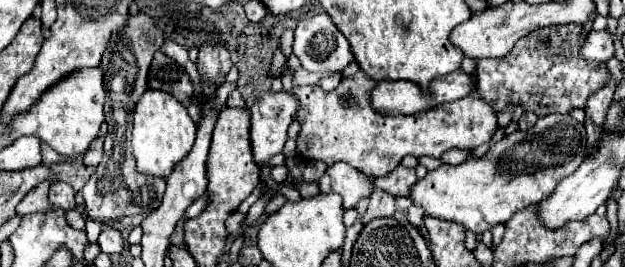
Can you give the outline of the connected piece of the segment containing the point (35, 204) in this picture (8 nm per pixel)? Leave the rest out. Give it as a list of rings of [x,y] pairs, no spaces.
[[[43,180],[37,188],[33,188],[19,204],[17,214],[25,216],[29,212],[51,212],[51,208],[53,208],[53,204],[49,202],[49,186],[51,184],[53,184],[51,180]]]

